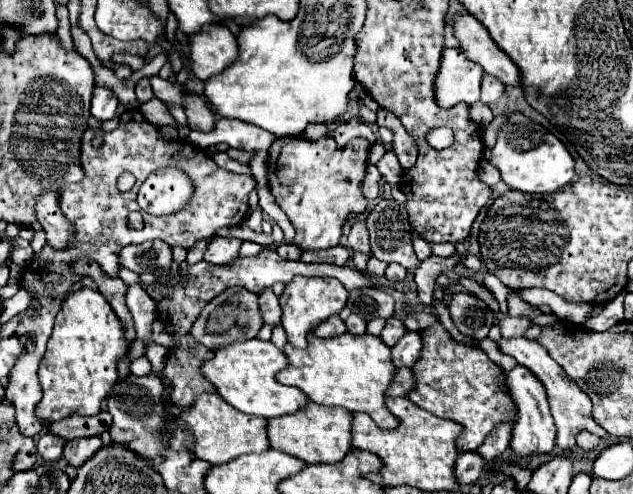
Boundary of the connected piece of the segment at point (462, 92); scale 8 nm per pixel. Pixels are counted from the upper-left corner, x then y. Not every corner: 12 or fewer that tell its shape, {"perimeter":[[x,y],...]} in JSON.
{"perimeter":[[446,48],[436,102],[452,108],[480,98],[484,70]]}

